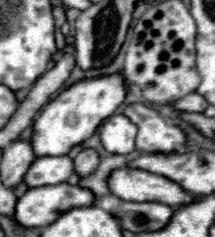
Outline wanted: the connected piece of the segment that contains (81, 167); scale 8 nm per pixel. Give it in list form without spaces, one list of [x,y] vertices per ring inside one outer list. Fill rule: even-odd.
[[[85,149],[75,157],[75,173],[79,177],[89,177],[99,165],[99,155],[95,149]]]

